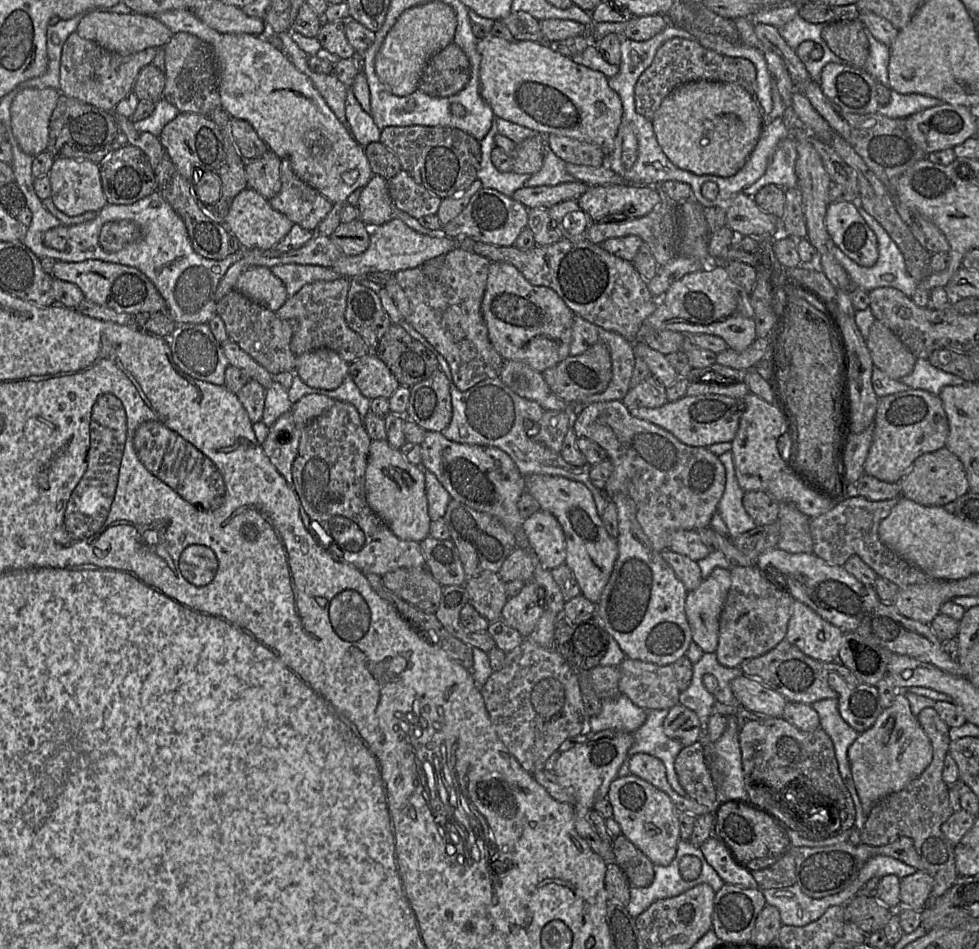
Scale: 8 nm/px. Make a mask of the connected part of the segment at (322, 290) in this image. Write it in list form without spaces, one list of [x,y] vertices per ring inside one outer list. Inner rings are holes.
[[[346,277],[306,284],[296,294],[288,297],[275,312],[280,319],[296,319],[298,321],[297,330],[291,339],[291,350],[295,356],[327,348],[335,351],[350,364],[371,353],[370,347],[364,339],[346,323],[345,309],[349,287],[350,282]]]

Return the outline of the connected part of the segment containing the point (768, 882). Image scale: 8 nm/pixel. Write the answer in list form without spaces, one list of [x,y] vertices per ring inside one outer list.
[[[789,854],[773,865],[755,871],[753,877],[760,890],[796,885],[795,859]]]

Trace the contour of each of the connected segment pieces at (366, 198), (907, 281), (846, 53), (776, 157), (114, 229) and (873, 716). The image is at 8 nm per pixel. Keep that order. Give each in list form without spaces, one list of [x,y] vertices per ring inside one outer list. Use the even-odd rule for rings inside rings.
[[[374,174],[361,190],[356,207],[358,219],[371,229],[391,220],[394,216],[394,206],[389,195],[387,179]]]
[[[856,198],[853,203],[857,207],[860,215],[865,219],[869,227],[874,231],[877,237],[879,256],[877,262],[871,267],[861,266],[848,257],[832,240],[832,253],[835,259],[848,273],[853,286],[860,287],[866,291],[871,291],[879,287],[893,287],[903,292],[908,297],[911,297],[918,287],[918,282],[907,271],[904,256],[882,225],[871,216],[862,206],[861,198]]]
[[[842,20],[824,24],[822,38],[828,48],[839,58],[862,69],[869,53],[869,43],[859,20]]]
[[[790,137],[783,139],[770,159],[765,173],[755,183],[744,188],[742,193],[753,197],[767,184],[775,184],[783,189],[797,187],[798,179],[795,172],[797,155],[795,140]]]
[[[114,221],[103,225],[99,244],[104,251],[114,253],[142,237],[143,231],[138,224],[131,221]]]
[[[830,672],[827,680],[838,693],[838,710],[844,721],[858,733],[871,728],[884,710],[877,688],[868,684],[851,688],[835,672]]]

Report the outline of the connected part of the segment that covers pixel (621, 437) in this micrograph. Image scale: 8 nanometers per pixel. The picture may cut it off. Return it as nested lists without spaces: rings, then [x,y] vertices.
[[[622,400],[595,402],[583,408],[573,424],[576,436],[586,437],[599,444],[607,453],[613,470],[604,488],[611,500],[618,491],[626,491],[636,505],[637,520],[652,547],[662,552],[670,544],[670,536],[679,530],[710,527],[710,520],[725,489],[725,468],[707,447],[683,444],[665,429],[630,414]]]

